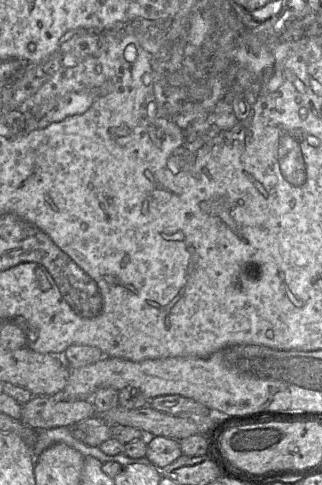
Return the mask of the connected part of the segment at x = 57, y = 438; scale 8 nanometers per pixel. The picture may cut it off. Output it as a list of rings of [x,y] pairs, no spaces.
[[[56,427],[49,429],[35,429],[36,430],[36,442],[31,447],[32,455],[35,457],[39,456],[48,447],[57,444],[64,443],[76,450],[78,450],[84,457],[93,456],[98,459],[101,463],[108,461],[115,461],[120,463],[122,466],[141,463],[145,465],[153,465],[147,458],[130,458],[124,453],[117,455],[107,455],[100,450],[99,447],[89,446],[82,441],[74,438],[69,431],[68,427]]]

